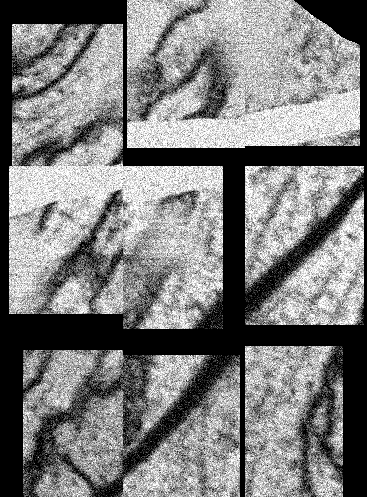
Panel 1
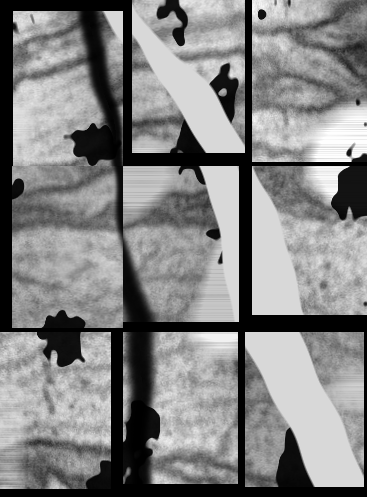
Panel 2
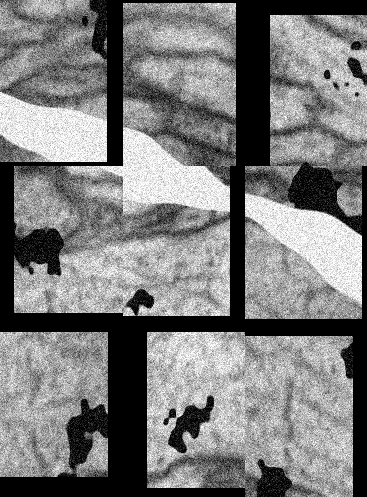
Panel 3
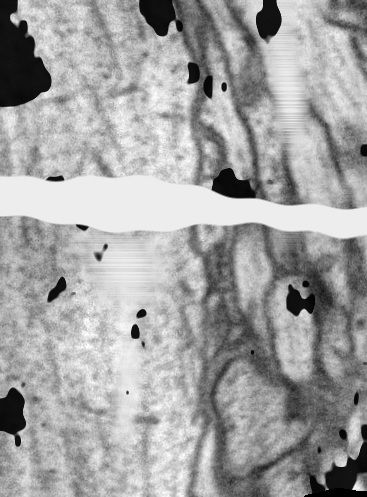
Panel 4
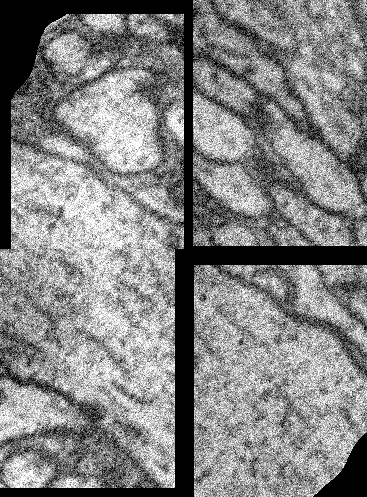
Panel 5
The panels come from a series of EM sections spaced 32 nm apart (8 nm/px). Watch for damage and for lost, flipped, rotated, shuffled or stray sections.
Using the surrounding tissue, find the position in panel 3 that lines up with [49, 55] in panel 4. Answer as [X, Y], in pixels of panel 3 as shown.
[325, 404]

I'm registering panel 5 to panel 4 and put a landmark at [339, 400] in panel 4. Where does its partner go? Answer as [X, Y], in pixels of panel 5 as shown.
[172, 61]

